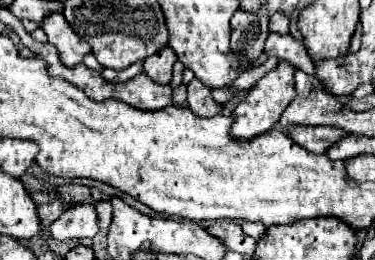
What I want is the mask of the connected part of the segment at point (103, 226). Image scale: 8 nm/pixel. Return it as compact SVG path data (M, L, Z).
M108 199L101 200L96 205L98 213L98 225L101 231L106 231L109 228L112 219L112 207Z

